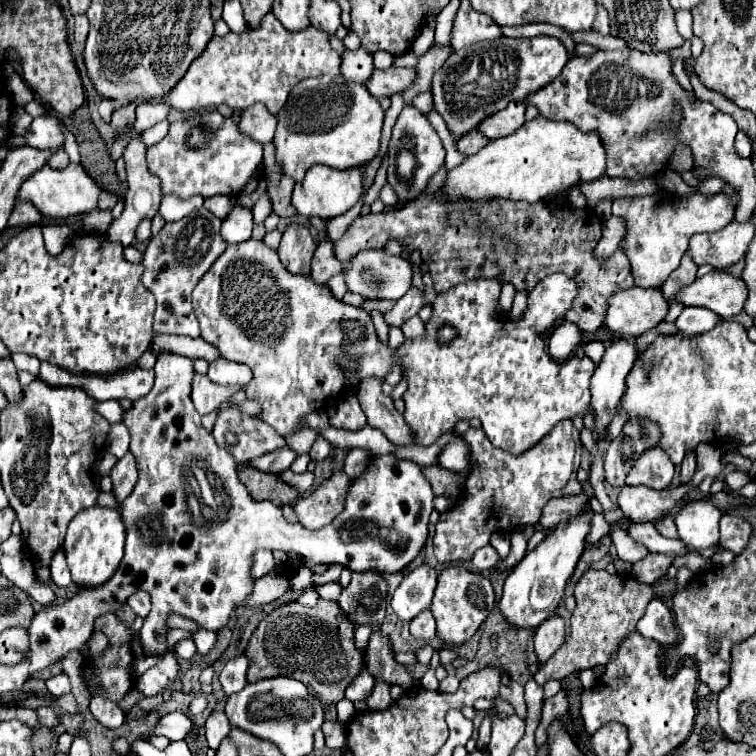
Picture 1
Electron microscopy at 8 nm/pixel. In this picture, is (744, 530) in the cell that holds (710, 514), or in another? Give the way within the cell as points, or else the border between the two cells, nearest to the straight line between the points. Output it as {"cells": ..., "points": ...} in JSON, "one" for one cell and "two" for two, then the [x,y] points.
{"cells":"two","points":[[699,552],[707,548],[712,548],[712,545],[716,545],[716,543],[719,541],[719,522],[722,518],[723,512]]}

